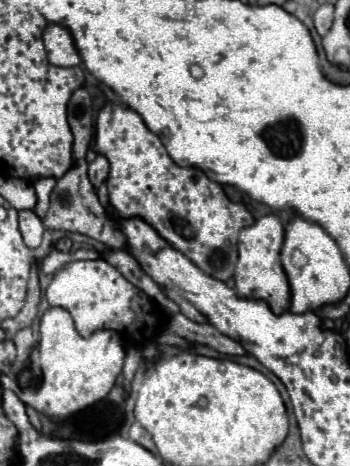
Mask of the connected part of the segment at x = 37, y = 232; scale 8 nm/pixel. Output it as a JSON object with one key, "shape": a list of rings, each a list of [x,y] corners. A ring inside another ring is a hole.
{"shape":[[[20,210],[20,232],[30,250],[38,248],[44,236],[44,224],[32,210]]]}

